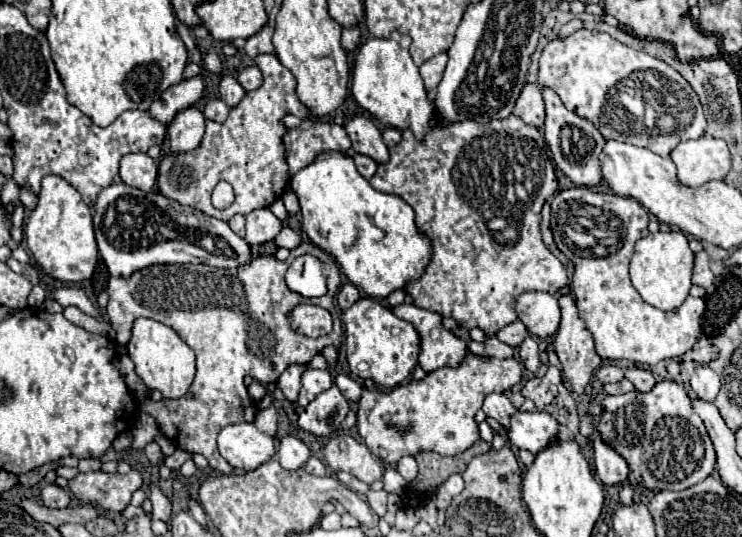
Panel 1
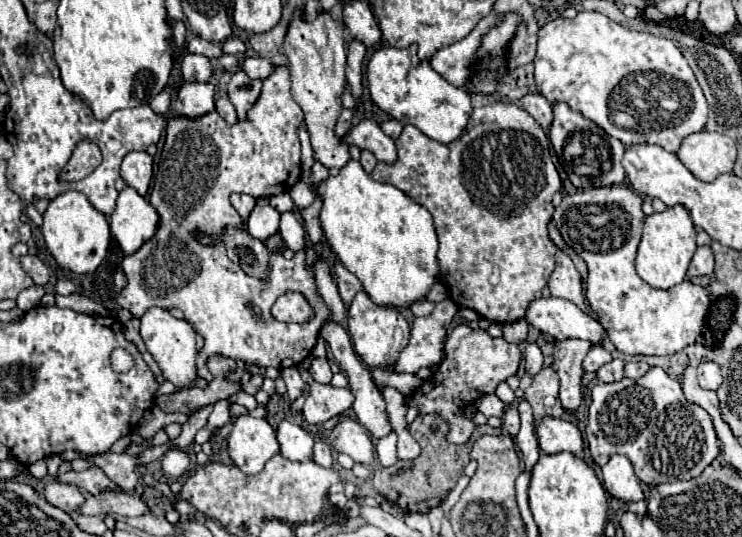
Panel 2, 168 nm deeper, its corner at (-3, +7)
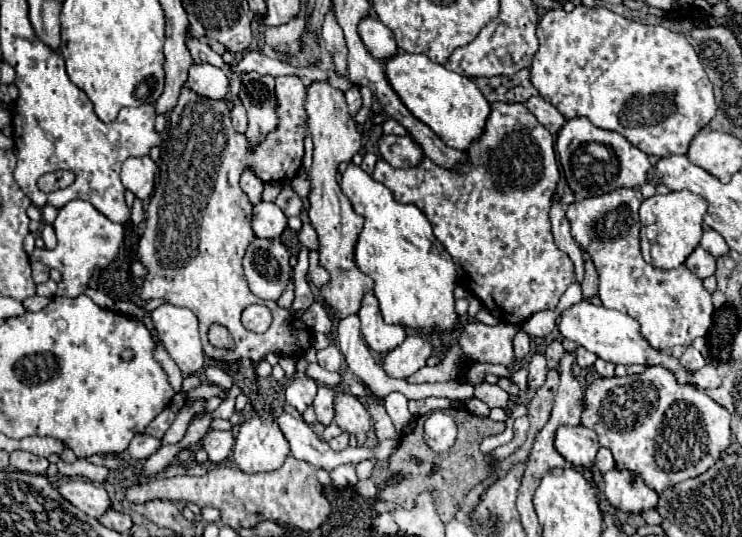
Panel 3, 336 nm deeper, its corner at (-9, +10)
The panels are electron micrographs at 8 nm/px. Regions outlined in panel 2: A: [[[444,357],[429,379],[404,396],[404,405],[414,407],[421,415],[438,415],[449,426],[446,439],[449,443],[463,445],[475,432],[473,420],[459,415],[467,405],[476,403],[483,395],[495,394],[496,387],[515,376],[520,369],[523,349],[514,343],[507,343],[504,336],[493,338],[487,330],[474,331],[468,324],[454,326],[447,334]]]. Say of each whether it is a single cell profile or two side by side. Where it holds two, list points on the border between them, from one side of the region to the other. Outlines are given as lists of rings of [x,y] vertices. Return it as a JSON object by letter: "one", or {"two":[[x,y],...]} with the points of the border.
{"A":"one"}

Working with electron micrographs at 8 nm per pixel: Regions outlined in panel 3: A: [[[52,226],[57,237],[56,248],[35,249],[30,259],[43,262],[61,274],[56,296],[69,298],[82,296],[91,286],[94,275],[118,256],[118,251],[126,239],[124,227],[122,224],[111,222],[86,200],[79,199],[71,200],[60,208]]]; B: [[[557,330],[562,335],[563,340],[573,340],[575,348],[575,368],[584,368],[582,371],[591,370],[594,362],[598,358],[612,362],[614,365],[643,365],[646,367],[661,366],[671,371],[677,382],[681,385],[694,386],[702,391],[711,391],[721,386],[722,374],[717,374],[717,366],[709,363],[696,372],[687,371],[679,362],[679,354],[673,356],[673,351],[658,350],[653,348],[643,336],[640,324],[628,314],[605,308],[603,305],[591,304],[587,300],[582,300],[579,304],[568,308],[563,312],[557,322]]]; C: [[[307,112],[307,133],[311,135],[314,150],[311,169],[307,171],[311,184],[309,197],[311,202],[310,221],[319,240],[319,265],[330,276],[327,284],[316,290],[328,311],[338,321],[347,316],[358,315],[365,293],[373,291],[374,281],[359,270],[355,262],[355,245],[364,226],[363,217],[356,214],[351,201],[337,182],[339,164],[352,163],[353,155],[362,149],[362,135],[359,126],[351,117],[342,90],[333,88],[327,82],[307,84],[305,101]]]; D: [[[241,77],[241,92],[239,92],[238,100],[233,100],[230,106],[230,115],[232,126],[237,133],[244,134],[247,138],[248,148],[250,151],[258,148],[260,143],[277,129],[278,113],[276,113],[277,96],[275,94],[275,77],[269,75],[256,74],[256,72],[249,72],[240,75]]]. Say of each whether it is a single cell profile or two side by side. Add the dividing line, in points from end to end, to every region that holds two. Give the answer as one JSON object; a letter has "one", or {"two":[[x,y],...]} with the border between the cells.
{"A":"one","B":{"two":[[575,346],[584,347],[598,357]]},"C":"one","D":{"two":[[238,99],[247,116],[247,127],[244,135]]}}

